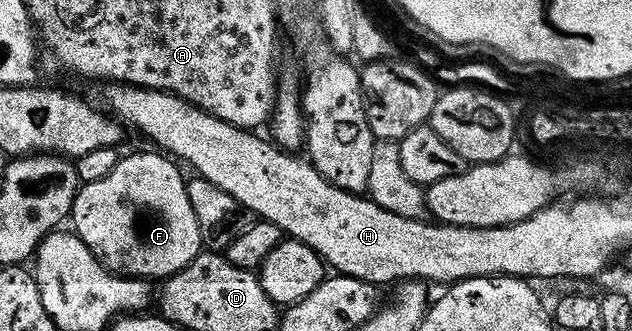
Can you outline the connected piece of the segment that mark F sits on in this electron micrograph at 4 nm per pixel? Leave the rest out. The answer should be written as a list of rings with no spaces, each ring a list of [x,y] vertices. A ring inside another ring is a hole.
[[[151,151],[121,155],[118,166],[106,178],[80,184],[70,223],[109,272],[156,282],[182,270],[182,266],[201,252],[202,245],[198,218],[194,218],[194,209],[186,194],[186,176],[176,169],[175,159]]]

